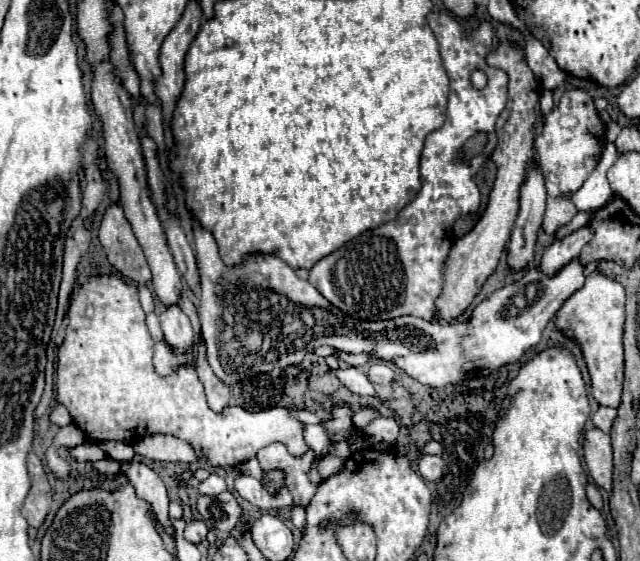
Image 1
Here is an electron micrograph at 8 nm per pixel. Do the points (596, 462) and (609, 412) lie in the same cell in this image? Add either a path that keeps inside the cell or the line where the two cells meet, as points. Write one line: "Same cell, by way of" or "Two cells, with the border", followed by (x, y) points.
Two cells, with the border (590, 425), (596, 426), (598, 429), (604, 431), (604, 433), (610, 434)

